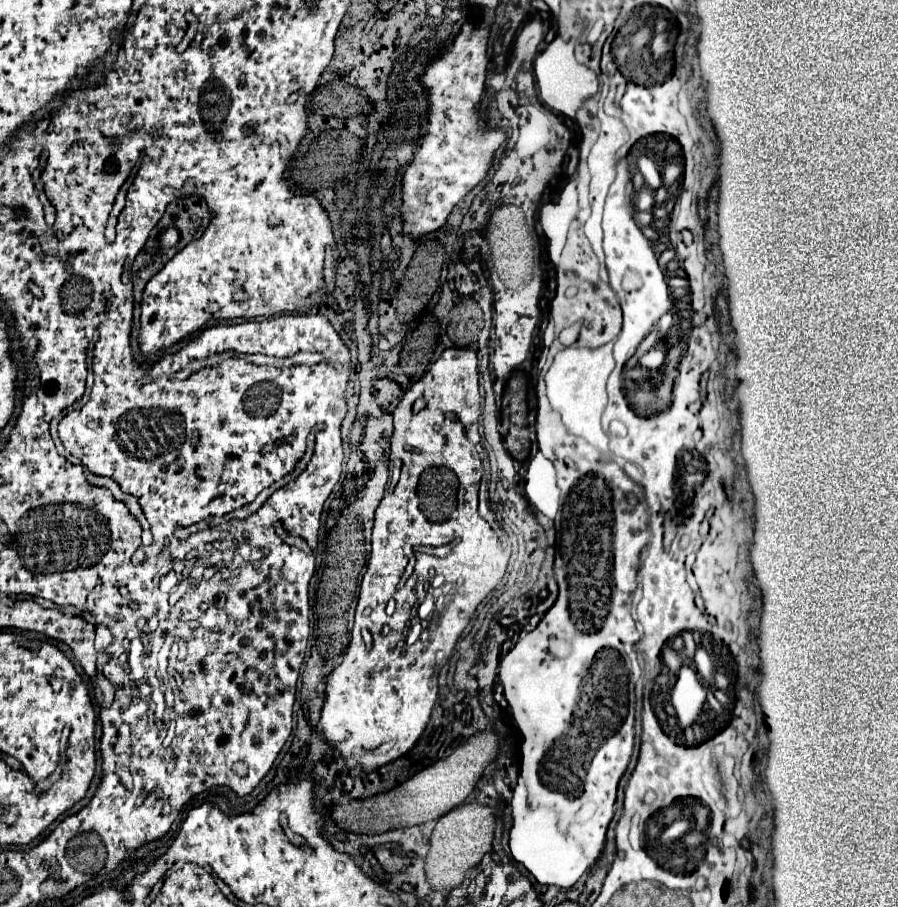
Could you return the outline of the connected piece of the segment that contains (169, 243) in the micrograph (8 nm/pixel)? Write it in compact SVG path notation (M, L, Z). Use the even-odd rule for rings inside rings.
M173 227L165 229L165 231L159 235L159 245L161 245L161 247L175 247L177 241L179 241L179 233L177 233L177 229L173 229Z

